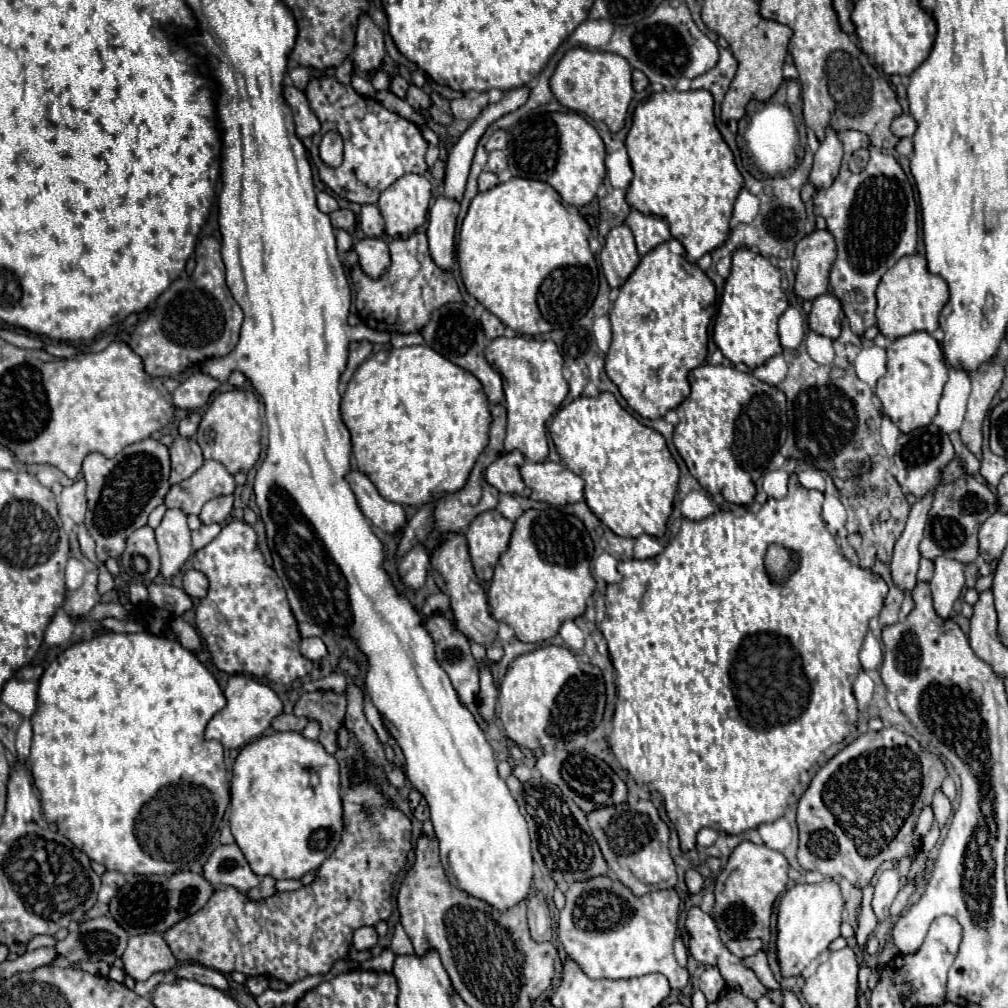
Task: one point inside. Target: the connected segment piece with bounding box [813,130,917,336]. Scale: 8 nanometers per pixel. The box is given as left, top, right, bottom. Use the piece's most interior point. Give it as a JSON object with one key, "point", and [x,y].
{"point":[873,216]}

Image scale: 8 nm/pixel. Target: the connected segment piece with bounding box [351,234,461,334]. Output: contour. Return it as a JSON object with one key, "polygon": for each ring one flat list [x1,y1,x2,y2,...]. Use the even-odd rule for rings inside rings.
{"polygon":[[411,234,407,238,395,238,389,244,391,250,391,268,379,280,365,276,361,270,351,270,351,280,357,292,357,312,361,320,377,330,385,332,419,332,431,318,431,312,447,302,461,302,461,292,453,278,453,272,443,272,429,254,427,236],[425,252,425,270,417,266,417,256]]}

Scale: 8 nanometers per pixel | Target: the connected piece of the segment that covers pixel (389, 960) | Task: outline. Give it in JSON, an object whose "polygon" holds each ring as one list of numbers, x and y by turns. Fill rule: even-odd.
{"polygon":[[383,950,381,956,373,958,373,960,367,960,363,962,363,970,375,970,375,972,391,972,393,968,393,960,395,960,395,954,391,950]]}

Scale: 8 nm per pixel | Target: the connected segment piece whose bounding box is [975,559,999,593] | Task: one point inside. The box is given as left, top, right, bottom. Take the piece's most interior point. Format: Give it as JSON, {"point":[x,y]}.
{"point":[984,583]}

